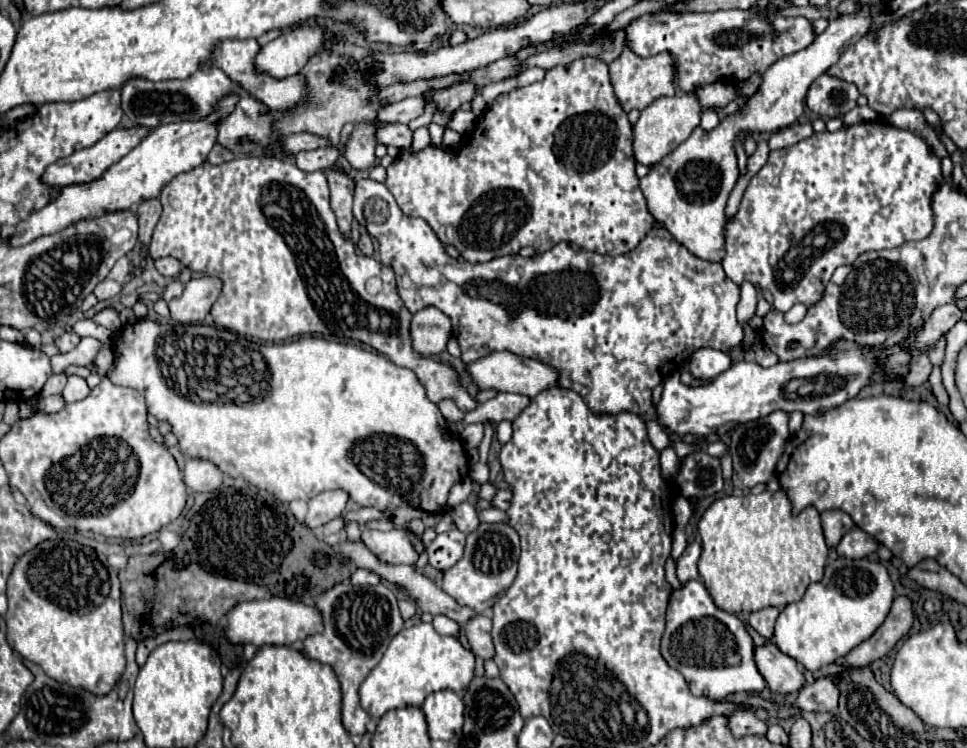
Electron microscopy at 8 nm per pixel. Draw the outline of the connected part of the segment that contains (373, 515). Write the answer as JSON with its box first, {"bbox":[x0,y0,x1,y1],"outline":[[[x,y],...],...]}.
{"bbox":[344,507,382,525],"outline":[[[360,507],[358,511],[348,513],[344,519],[346,519],[346,521],[354,519],[354,521],[358,521],[360,525],[364,525],[366,521],[372,521],[372,519],[382,519],[382,511],[378,511],[378,509],[374,509],[374,507]]]}

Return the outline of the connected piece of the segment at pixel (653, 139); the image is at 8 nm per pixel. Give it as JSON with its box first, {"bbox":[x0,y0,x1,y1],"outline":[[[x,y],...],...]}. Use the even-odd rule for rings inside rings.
{"bbox":[634,93,702,165],"outline":[[[676,93],[672,97],[660,97],[650,103],[634,125],[634,157],[638,163],[656,165],[668,153],[672,153],[680,143],[684,143],[692,131],[700,125],[702,103],[694,93]]]}

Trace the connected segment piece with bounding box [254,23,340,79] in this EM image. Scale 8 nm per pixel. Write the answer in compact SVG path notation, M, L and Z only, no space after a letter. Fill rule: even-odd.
M308 23L282 31L282 35L278 39L274 39L274 41L260 47L258 55L254 57L256 73L270 75L274 79L286 79L286 77L298 75L312 55L318 55L322 51L330 51L340 41L340 35L332 33L330 37L326 37L326 33L328 33L326 25L308 25Z

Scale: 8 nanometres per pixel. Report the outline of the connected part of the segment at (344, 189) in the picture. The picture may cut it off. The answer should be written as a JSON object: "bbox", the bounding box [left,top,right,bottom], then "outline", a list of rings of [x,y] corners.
{"bbox":[324,169,354,237],"outline":[[[324,169],[324,175],[330,185],[330,207],[336,215],[340,233],[344,237],[350,237],[352,229],[352,197],[354,197],[354,181],[334,169]]]}

